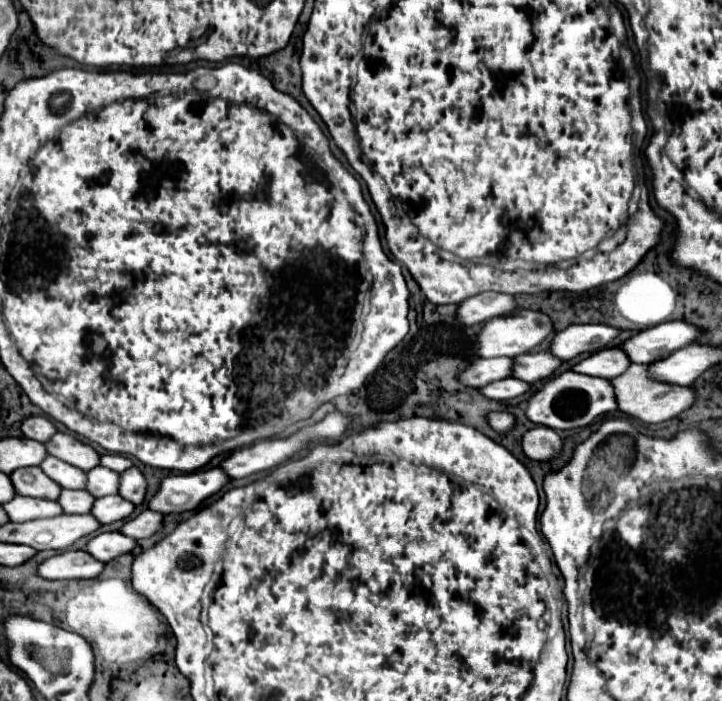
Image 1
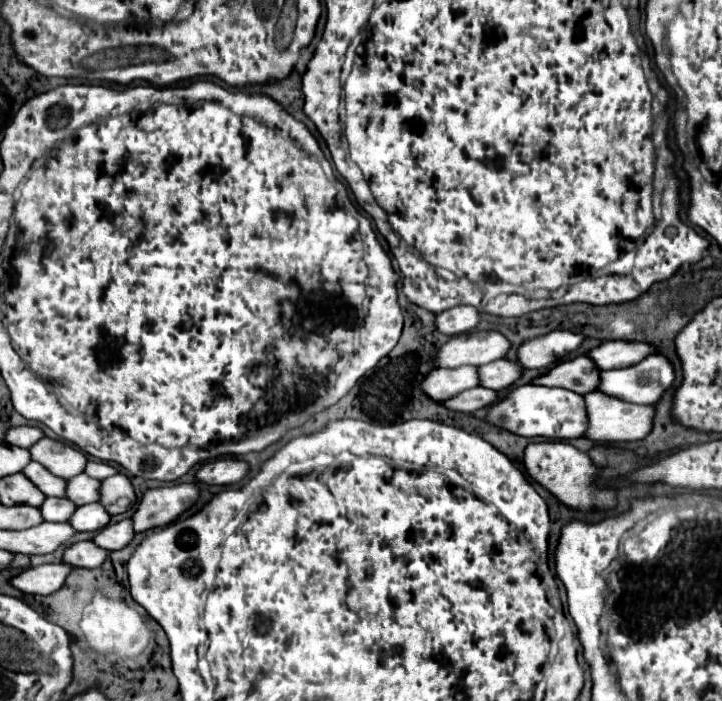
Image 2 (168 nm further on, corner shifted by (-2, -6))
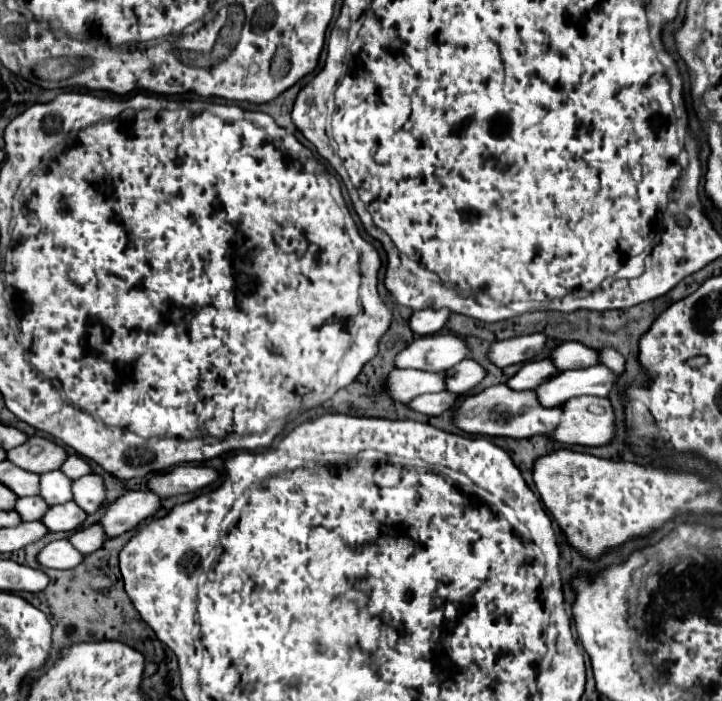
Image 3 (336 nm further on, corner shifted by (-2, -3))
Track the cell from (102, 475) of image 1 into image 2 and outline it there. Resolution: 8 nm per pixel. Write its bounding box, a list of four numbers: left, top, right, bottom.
[65,474,99,506]

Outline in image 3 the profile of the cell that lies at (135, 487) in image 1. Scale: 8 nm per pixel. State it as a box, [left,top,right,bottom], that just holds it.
[73,473,107,513]

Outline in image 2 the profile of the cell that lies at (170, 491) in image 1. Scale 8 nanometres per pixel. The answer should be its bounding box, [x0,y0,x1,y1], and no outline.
[133,484,199,532]

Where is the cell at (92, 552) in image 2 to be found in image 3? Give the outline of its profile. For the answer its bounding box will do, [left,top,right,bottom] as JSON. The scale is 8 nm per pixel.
[39,539,85,569]

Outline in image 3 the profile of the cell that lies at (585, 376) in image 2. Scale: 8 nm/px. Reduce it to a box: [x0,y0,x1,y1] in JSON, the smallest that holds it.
[507,359,557,389]

